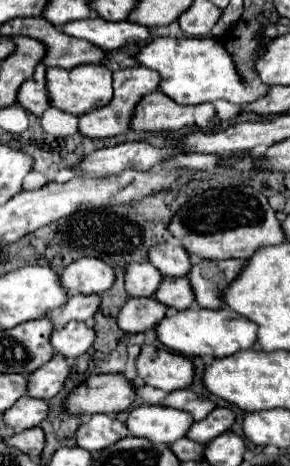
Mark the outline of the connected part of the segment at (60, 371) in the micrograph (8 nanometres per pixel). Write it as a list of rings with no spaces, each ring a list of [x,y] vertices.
[[[53,356],[43,368],[39,368],[35,374],[31,374],[31,388],[29,396],[33,398],[43,398],[49,400],[61,392],[65,386],[65,380],[71,374],[71,366],[63,356]]]

